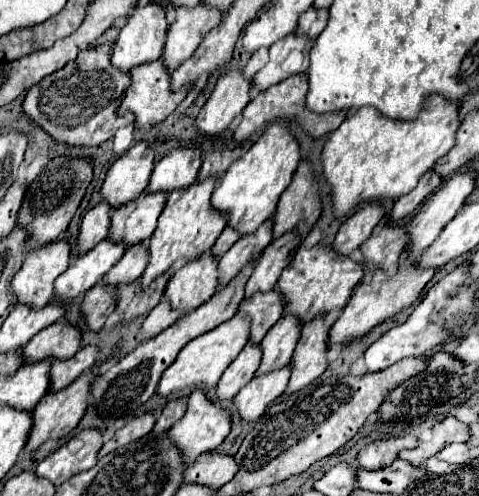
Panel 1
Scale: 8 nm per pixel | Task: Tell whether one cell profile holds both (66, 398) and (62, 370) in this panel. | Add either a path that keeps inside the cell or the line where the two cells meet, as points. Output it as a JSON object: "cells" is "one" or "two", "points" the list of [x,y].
{"cells":"two","points":[[50,392],[57,392],[68,387],[75,379],[78,379],[83,373],[97,365]]}

